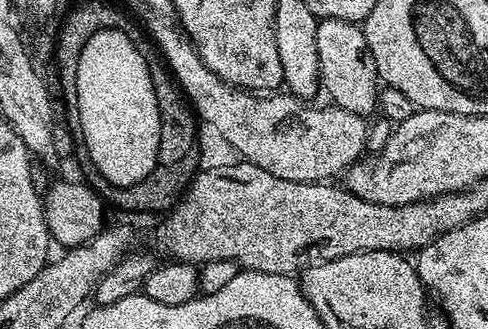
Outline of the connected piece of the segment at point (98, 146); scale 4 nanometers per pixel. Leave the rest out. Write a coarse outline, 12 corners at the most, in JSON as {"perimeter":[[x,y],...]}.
{"perimeter":[[102,29],[77,60],[83,152],[110,186],[157,166],[142,50]]}

